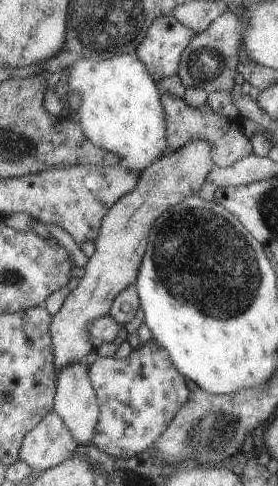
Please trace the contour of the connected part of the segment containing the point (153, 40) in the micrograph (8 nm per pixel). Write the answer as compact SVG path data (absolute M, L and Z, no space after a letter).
M162 16L149 27L134 55L145 64L154 80L164 79L177 73L182 50L189 45L194 34L174 16Z

